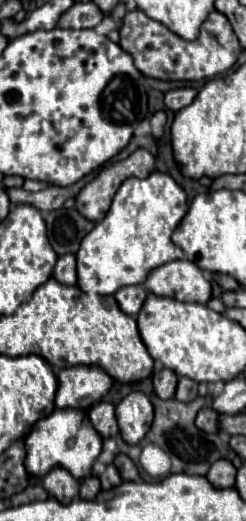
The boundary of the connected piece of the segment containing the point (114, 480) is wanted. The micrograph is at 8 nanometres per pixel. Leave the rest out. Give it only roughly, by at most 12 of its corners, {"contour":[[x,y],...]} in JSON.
{"contour":[[113,464],[101,474],[103,486],[113,488],[123,482]]}

